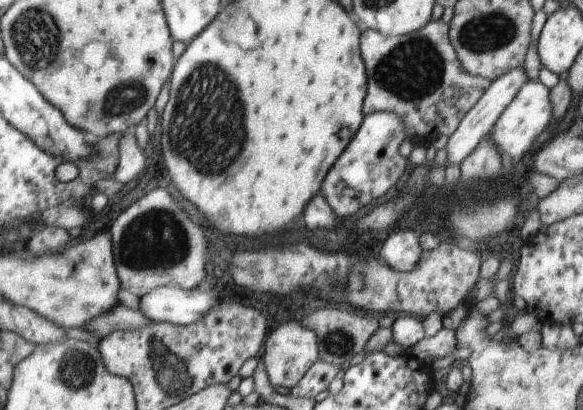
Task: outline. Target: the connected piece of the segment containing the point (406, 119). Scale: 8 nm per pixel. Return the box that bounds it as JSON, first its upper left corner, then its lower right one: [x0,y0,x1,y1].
[360,20,492,145]

